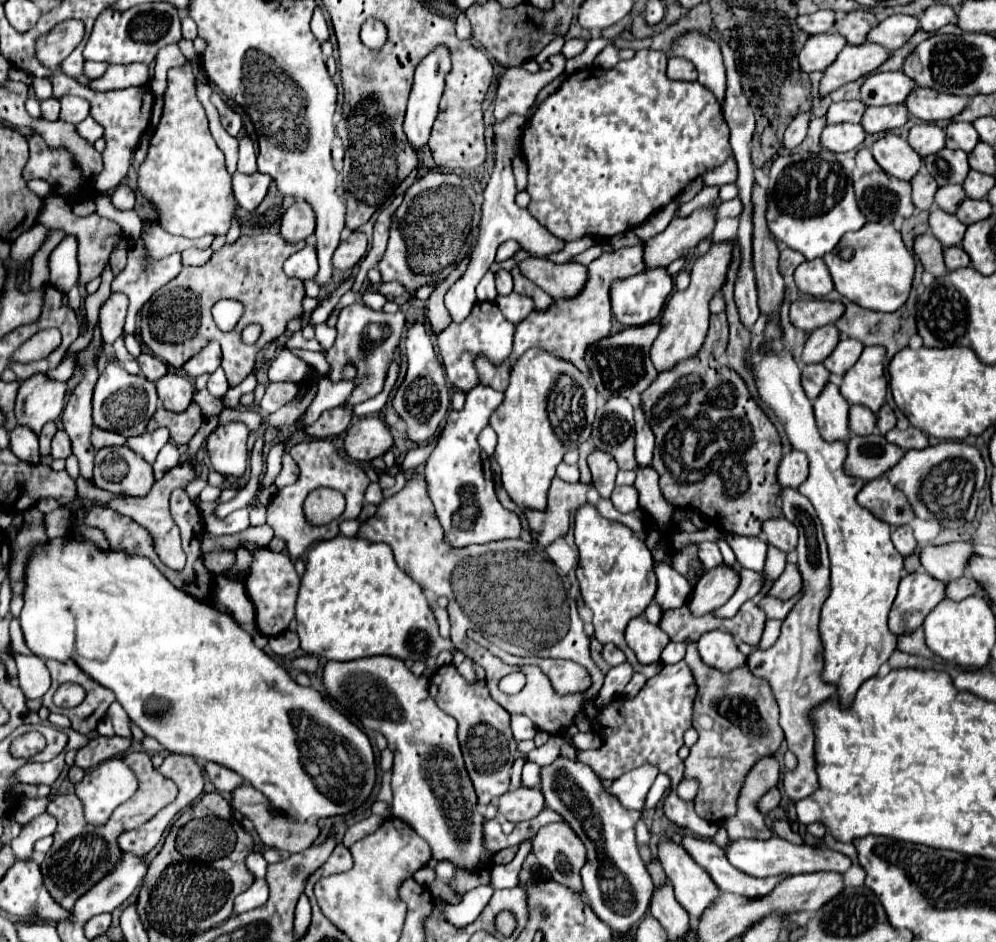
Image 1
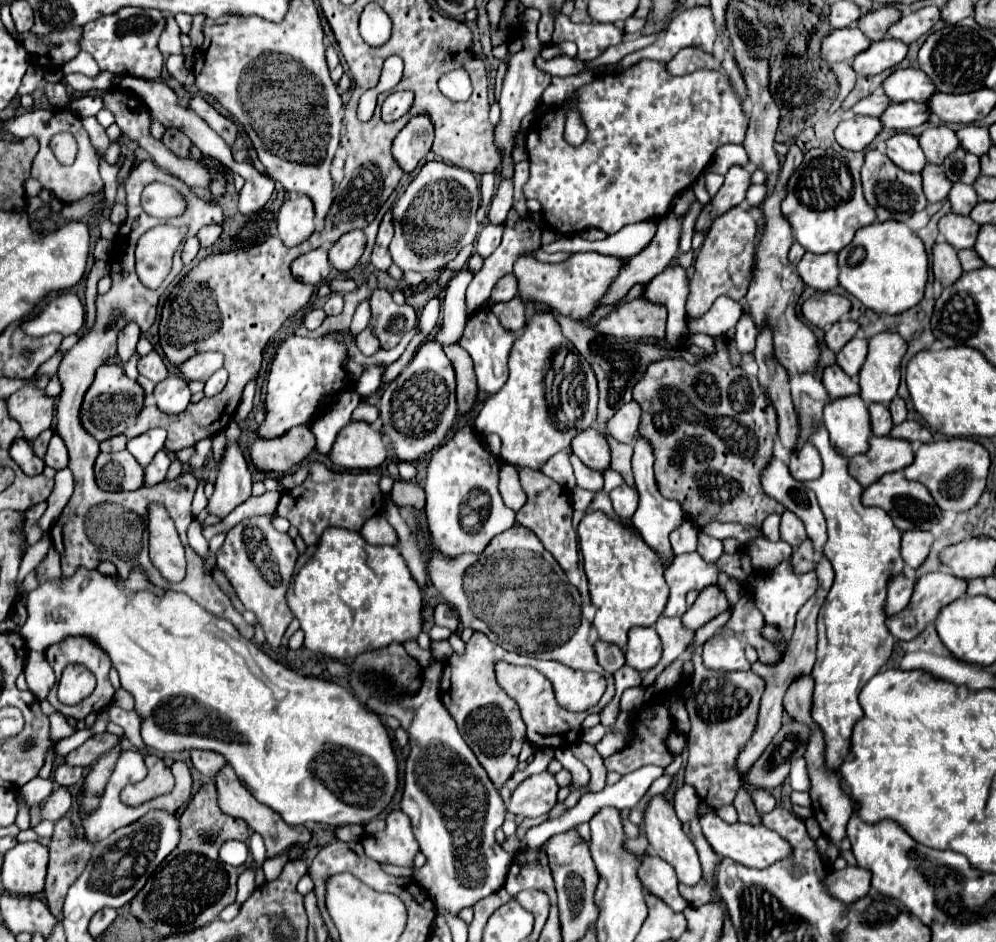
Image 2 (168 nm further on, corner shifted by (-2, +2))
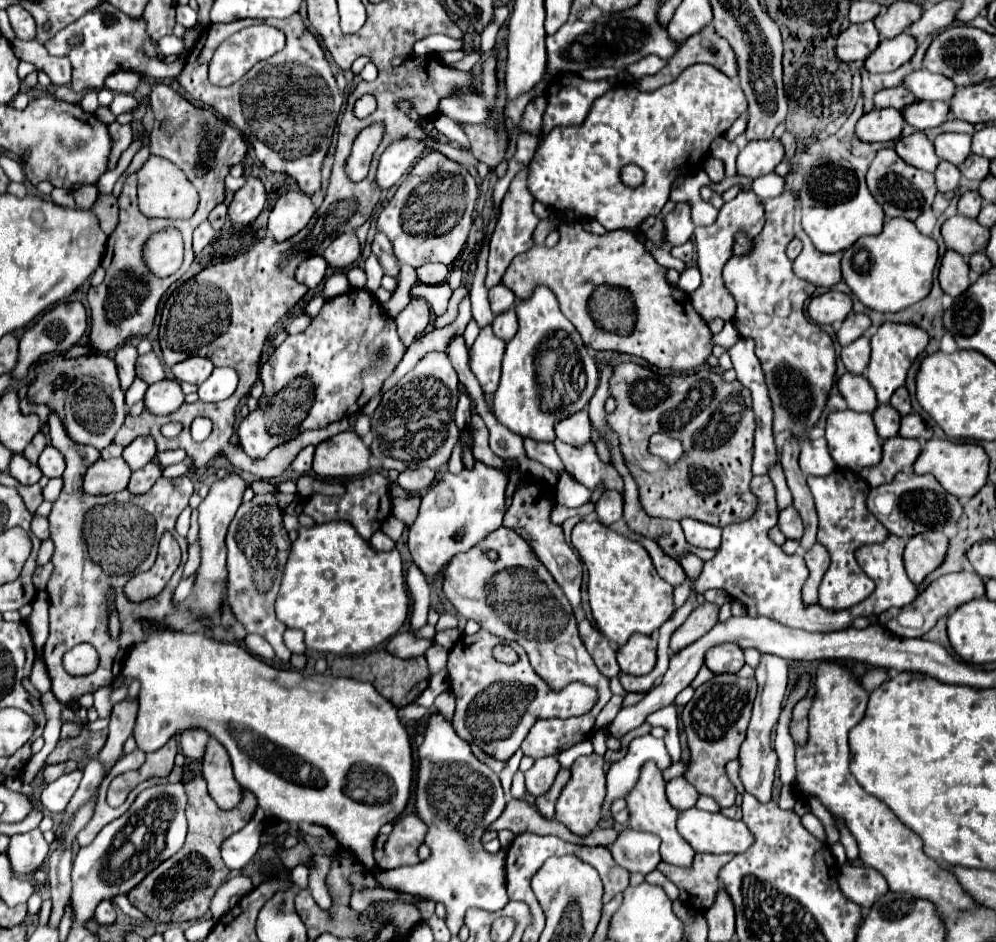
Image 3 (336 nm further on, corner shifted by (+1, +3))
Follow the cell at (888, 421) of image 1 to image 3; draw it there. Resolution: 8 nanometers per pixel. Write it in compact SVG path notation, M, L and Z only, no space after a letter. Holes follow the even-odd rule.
M900 387L900 389L892 395L890 405L892 405L900 415L908 415L908 413L910 413L910 397L908 397L906 387Z

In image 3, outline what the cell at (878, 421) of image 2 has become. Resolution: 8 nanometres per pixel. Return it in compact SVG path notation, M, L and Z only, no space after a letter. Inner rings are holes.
M878 405L876 411L872 413L874 417L874 423L876 423L876 431L882 439L888 439L888 437L894 437L898 433L898 427L900 427L900 413L890 407L890 405Z

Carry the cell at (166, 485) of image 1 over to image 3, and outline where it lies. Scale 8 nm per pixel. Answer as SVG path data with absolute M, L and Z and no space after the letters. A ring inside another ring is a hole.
M166 531L160 539L158 557L156 557L156 563L152 565L152 569L132 577L126 583L124 593L132 601L140 601L140 599L158 595L166 587L166 583L170 581L170 577L174 575L178 565L180 565L180 547L178 547L176 539Z

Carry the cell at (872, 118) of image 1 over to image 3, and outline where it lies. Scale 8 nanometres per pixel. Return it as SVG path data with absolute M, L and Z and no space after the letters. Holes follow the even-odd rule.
M914 101L902 109L902 117L904 123L912 125L918 131L938 127L948 117L948 101L932 101L932 103Z

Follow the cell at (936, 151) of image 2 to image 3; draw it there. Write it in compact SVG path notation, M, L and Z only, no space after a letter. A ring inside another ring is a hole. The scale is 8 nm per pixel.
M940 133L932 143L936 149L936 155L940 155L942 161L950 161L954 165L962 163L970 155L970 135Z

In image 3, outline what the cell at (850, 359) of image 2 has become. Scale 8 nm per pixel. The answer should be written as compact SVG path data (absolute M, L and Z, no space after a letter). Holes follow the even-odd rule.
M858 337L854 343L850 343L848 347L842 349L840 359L848 373L862 375L868 365L868 359L870 359L870 341L866 337Z

